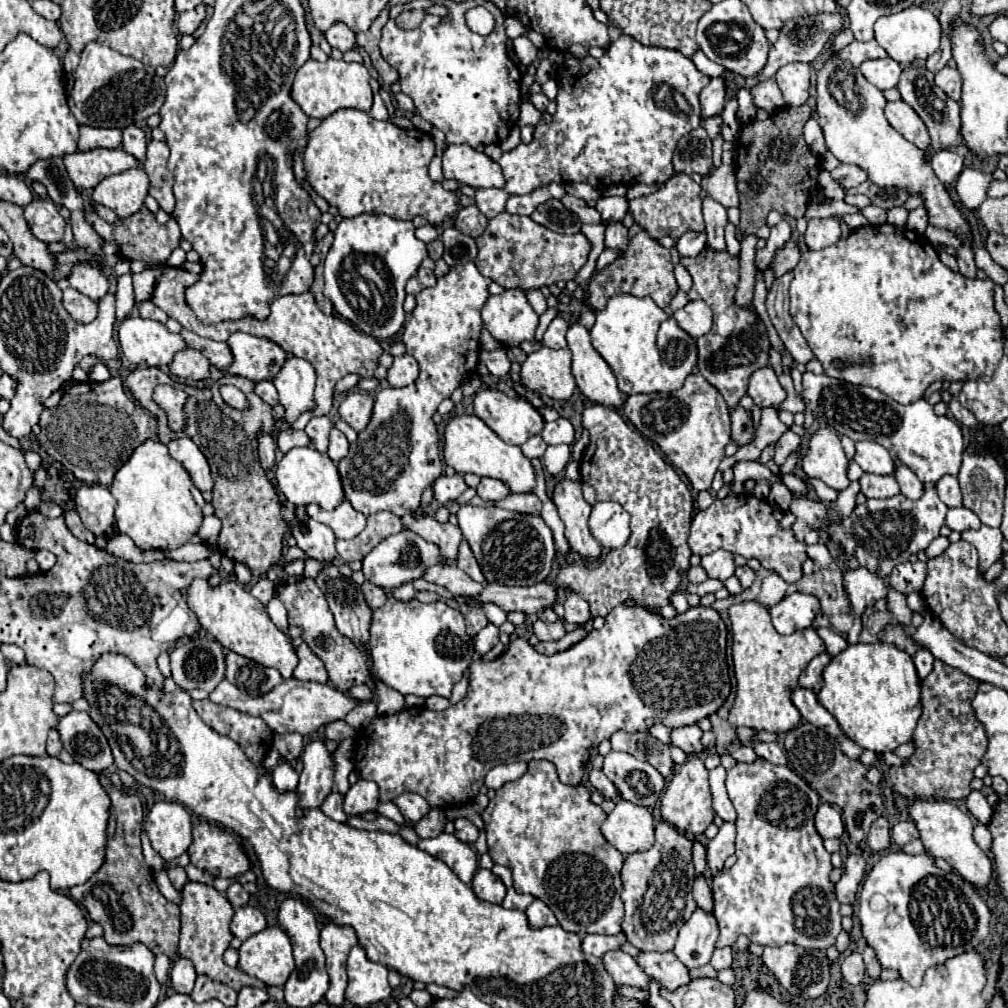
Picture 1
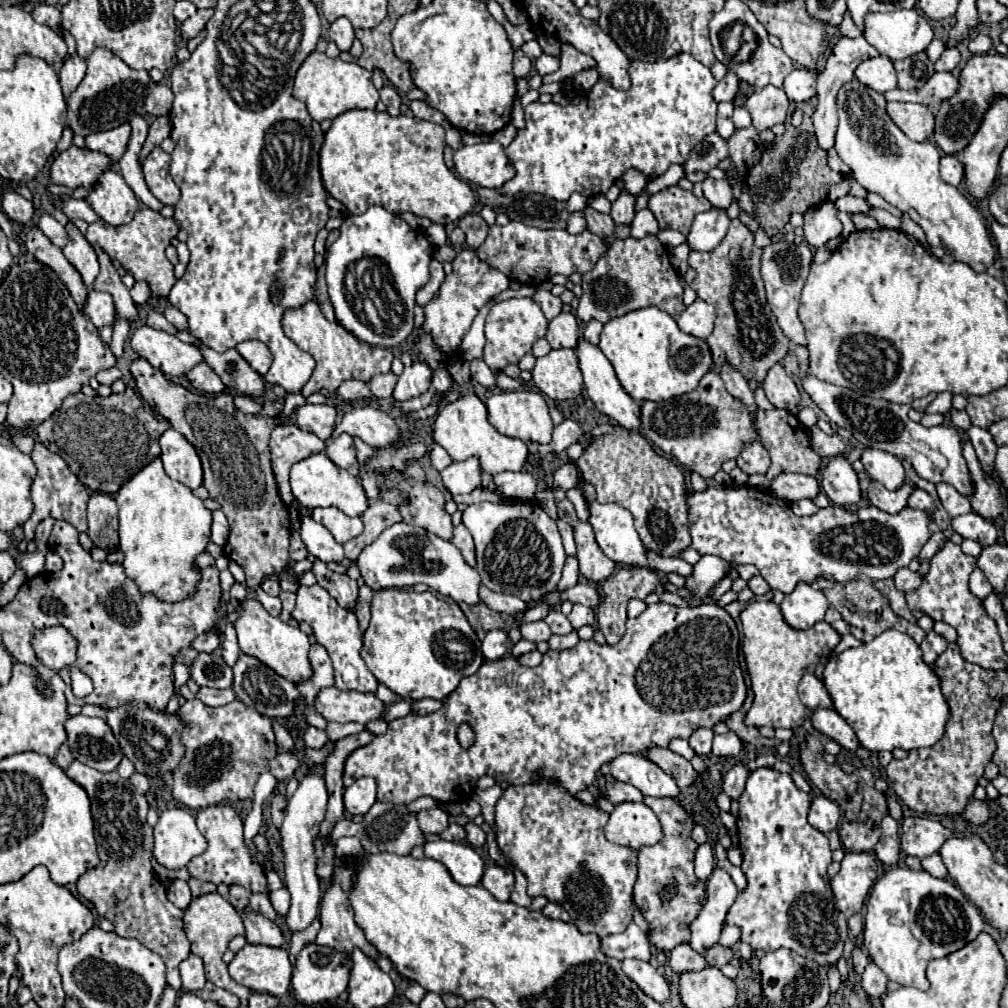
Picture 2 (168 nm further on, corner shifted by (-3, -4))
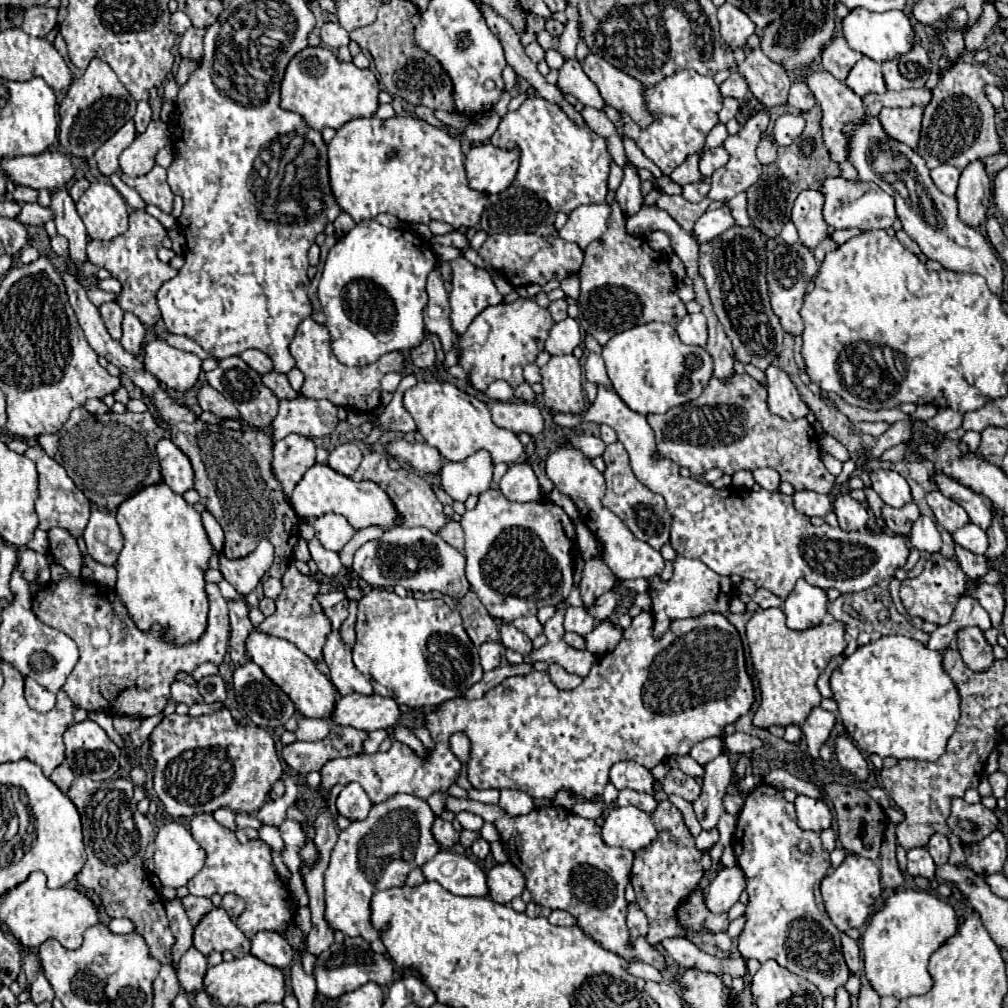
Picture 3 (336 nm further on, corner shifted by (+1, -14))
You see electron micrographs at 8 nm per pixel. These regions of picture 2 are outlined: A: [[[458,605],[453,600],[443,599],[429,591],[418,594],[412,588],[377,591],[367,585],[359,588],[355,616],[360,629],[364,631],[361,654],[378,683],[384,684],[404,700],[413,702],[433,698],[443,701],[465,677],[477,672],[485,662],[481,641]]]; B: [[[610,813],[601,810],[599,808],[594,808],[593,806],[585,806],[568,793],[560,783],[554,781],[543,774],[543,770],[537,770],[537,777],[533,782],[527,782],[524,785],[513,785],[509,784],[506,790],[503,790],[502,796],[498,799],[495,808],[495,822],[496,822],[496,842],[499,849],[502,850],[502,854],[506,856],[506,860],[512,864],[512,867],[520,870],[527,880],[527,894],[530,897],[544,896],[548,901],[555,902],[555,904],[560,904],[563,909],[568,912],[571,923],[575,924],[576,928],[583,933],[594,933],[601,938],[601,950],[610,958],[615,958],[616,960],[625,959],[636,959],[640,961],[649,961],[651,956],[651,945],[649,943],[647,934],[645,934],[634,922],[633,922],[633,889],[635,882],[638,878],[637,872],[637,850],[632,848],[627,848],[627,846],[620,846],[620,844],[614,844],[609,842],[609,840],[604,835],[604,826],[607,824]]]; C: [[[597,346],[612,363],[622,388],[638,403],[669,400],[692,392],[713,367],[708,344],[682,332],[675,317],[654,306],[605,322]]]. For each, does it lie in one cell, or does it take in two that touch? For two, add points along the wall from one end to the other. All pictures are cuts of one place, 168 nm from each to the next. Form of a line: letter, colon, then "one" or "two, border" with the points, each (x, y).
A: two, border (375, 591), (370, 603), (370, 619), (364, 631)
B: two, border (632, 922), (619, 933), (604, 935), (601, 938)
C: one

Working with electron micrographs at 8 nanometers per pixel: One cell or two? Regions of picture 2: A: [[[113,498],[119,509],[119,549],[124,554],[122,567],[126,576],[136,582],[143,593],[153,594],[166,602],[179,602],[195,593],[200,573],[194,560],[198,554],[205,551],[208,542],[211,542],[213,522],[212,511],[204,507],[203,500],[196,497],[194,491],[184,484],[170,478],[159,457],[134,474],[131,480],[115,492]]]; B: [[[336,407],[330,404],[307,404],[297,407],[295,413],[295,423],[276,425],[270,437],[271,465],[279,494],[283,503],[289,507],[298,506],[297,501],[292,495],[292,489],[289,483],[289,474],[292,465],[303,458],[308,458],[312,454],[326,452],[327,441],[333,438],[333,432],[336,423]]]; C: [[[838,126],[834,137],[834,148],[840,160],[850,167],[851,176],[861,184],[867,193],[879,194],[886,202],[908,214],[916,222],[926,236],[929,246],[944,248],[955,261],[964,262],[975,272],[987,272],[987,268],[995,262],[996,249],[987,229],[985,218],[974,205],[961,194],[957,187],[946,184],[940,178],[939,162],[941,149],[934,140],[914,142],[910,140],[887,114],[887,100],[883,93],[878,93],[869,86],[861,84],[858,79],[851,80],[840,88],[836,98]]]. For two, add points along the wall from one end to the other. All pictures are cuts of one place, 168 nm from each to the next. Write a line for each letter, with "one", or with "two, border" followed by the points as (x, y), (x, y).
A: one
B: two, border (294, 423), (301, 429), (317, 435), (325, 443)
C: one

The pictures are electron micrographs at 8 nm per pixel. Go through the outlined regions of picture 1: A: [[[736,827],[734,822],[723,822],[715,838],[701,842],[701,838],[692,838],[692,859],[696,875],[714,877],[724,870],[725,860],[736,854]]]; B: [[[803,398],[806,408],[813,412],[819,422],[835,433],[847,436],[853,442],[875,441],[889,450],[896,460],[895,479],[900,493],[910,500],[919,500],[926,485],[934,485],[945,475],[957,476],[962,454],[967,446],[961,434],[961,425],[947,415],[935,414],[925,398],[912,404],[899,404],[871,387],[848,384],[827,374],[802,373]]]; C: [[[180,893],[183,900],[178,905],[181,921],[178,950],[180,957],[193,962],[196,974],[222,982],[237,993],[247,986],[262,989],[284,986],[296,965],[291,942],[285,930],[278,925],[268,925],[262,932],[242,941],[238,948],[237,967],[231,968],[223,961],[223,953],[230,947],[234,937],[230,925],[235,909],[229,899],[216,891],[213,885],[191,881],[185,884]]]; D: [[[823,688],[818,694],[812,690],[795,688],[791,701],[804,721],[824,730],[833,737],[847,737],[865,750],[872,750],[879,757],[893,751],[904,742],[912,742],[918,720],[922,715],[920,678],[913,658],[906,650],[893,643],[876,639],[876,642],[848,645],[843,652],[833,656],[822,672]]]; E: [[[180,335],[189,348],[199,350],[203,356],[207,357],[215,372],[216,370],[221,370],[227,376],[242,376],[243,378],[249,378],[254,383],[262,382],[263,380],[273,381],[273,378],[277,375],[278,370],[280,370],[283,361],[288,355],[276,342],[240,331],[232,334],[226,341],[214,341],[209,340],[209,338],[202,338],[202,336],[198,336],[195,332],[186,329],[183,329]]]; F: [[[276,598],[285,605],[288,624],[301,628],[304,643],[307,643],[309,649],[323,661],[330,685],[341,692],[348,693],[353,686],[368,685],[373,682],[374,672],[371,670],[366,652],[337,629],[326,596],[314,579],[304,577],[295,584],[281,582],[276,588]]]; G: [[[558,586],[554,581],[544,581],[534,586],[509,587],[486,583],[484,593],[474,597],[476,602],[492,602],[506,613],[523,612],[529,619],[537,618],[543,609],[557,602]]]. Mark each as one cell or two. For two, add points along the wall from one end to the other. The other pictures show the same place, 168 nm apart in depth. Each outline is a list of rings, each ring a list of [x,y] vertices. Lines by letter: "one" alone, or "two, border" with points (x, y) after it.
A: two, border (706, 844), (705, 860), (709, 873)
B: two, border (896, 460), (904, 463), (925, 485)
C: two, border (236, 967), (249, 976), (254, 976), (262, 981), (266, 986)
D: two, border (818, 694), (816, 696), (818, 701), (834, 717), (844, 736)
E: two, border (226, 340), (233, 358), (225, 372)
F: one
G: one

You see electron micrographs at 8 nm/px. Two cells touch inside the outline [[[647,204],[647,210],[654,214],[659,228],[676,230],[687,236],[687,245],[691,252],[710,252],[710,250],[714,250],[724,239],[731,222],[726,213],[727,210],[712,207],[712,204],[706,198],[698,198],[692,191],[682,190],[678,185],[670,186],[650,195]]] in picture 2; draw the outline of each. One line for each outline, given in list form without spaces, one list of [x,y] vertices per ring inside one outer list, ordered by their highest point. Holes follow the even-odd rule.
[[[678,185],[650,195],[647,204],[647,210],[654,214],[659,228],[676,230],[684,236],[690,233],[694,217],[712,208],[706,198],[698,198]]]
[[[712,207],[694,217],[690,233],[687,234],[687,245],[691,252],[710,252],[720,245],[731,222],[726,211]]]

